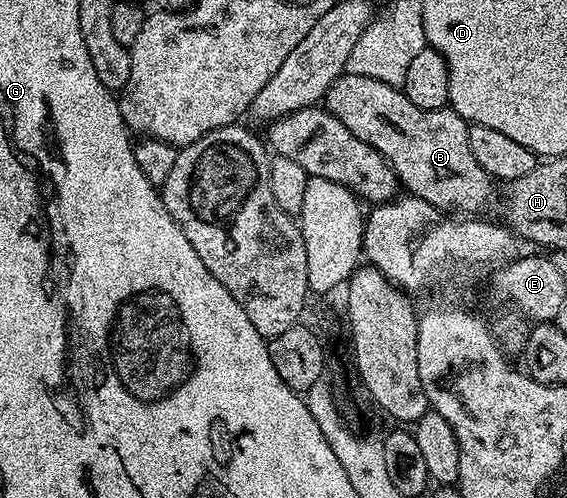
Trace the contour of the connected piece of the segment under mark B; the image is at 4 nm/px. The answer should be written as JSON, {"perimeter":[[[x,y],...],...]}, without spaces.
{"perimeter":[[[345,73],[326,91],[324,107],[331,112],[360,142],[371,144],[392,166],[398,175],[401,187],[407,193],[432,206],[436,206],[444,214],[478,214],[490,200],[495,185],[490,175],[476,162],[468,147],[468,130],[470,125],[454,109],[447,106],[440,110],[420,110],[413,102],[408,102],[406,93],[401,87],[386,85],[376,78],[356,76]]]}

